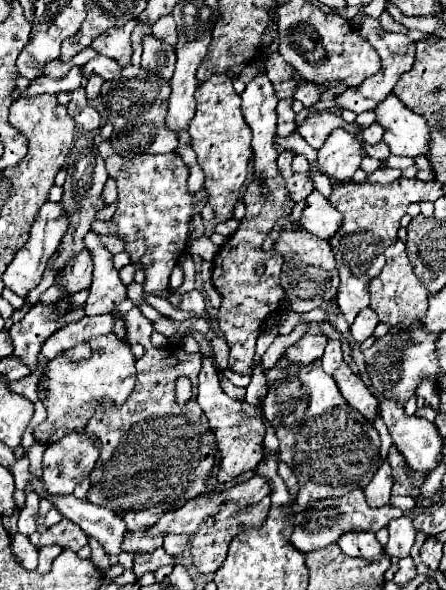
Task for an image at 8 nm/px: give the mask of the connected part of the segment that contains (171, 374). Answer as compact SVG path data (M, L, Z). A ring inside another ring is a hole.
M151 342L141 346L145 348L145 354L141 360L137 360L137 384L127 402L121 406L99 408L85 426L85 434L95 438L99 444L99 460L95 462L95 468L89 476L91 490L87 494L87 500L91 504L111 508L119 518L125 520L127 532L131 532L131 536L123 540L121 548L129 554L149 554L163 546L163 536L147 536L147 530L155 526L163 514L181 508L195 496L201 496L201 492L205 492L207 488L207 482L211 480L217 462L215 434L211 432L207 416L195 400L197 376L201 372L201 354L187 354L179 344L165 346L163 350L153 348ZM179 376L187 376L193 384L193 396L185 406L179 406L175 398L175 382Z

